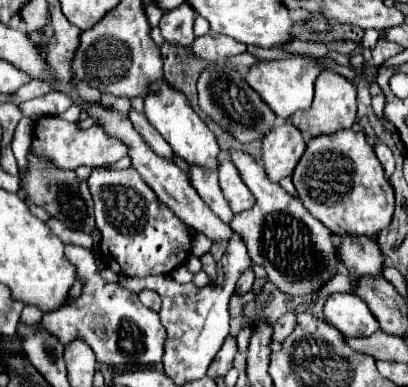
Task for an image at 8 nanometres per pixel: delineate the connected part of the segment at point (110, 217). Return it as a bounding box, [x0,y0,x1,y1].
[87,168,191,276]

